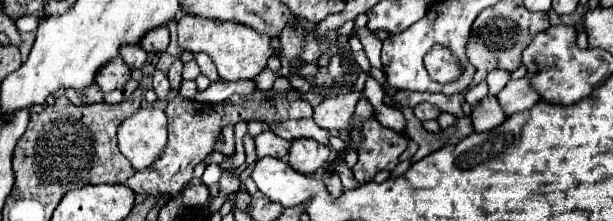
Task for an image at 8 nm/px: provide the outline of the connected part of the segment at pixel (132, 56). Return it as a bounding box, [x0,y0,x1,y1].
[121,46,147,68]

